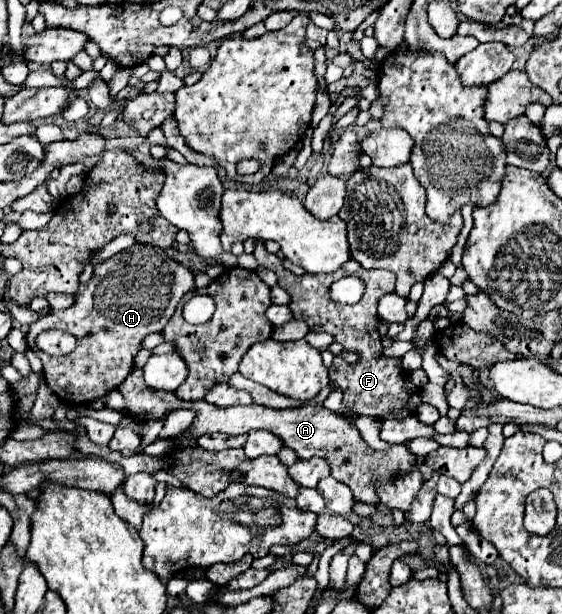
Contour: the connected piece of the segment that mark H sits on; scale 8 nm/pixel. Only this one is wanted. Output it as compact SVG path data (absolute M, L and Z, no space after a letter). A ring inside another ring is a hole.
M132 245L130 249L124 249L120 253L116 253L114 257L106 259L104 263L100 263L98 267L94 267L94 275L86 285L78 287L76 293L76 301L72 307L62 309L62 311L50 311L46 315L42 315L38 321L34 321L30 325L30 331L26 335L28 347L32 347L36 351L36 355L42 359L44 365L44 379L48 383L48 387L52 389L52 393L60 399L62 405L88 405L94 399L104 397L108 391L116 389L126 375L132 371L134 367L134 357L136 353L142 349L142 341L146 335L162 331L164 325L168 323L168 319L174 315L174 309L180 301L180 297L188 291L194 291L194 275L190 273L188 267L184 267L182 263L174 261L172 257L168 257L162 249L154 249L154 247L144 247L144 245ZM50 329L60 329L66 333L72 333L76 337L76 349L68 355L60 355L60 357L52 357L46 351L38 349L36 339L40 333L50 331Z

